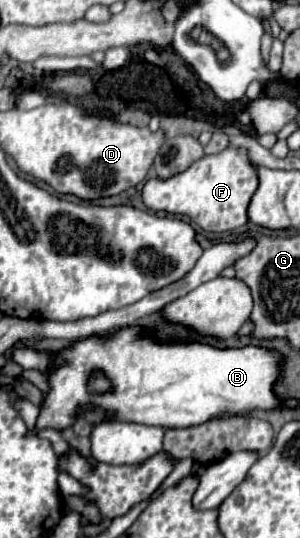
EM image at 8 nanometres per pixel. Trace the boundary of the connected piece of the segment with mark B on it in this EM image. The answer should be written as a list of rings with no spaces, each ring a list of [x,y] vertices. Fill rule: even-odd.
[[[122,329],[118,331],[116,335],[112,335],[110,339],[102,341],[102,339],[86,339],[86,341],[80,341],[76,343],[74,347],[66,349],[66,351],[58,351],[58,363],[60,363],[60,369],[56,369],[54,373],[48,375],[50,379],[50,393],[46,395],[46,401],[44,401],[44,407],[40,411],[40,417],[38,417],[38,427],[36,429],[44,429],[44,427],[52,427],[52,429],[66,429],[74,423],[76,419],[76,407],[78,405],[84,405],[84,403],[90,403],[90,405],[100,405],[108,411],[112,411],[112,419],[118,419],[118,421],[134,421],[134,423],[144,423],[144,425],[160,425],[160,427],[166,427],[166,429],[184,429],[184,427],[194,427],[194,425],[202,425],[210,419],[220,419],[220,417],[228,417],[228,415],[244,415],[252,409],[274,409],[280,403],[280,399],[272,393],[272,385],[276,383],[278,379],[278,363],[280,363],[280,355],[276,351],[266,351],[266,349],[260,349],[260,347],[242,347],[242,349],[216,349],[216,347],[210,347],[210,345],[204,345],[204,343],[168,343],[168,345],[162,345],[162,343],[156,343],[150,335],[146,335],[142,329]],[[94,369],[102,369],[110,379],[112,379],[112,391],[106,393],[106,395],[90,395],[88,389],[86,389],[86,381],[88,381],[88,375],[94,371]]]

